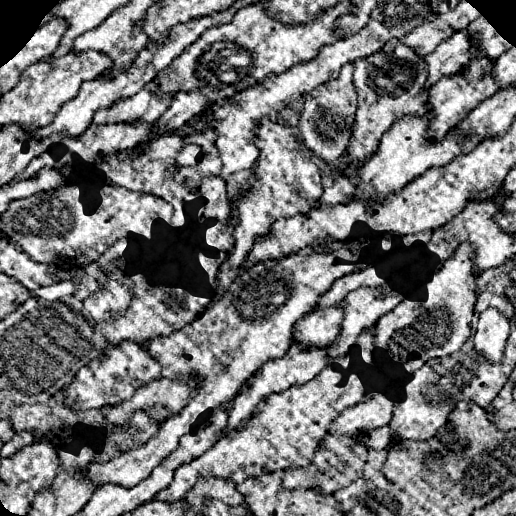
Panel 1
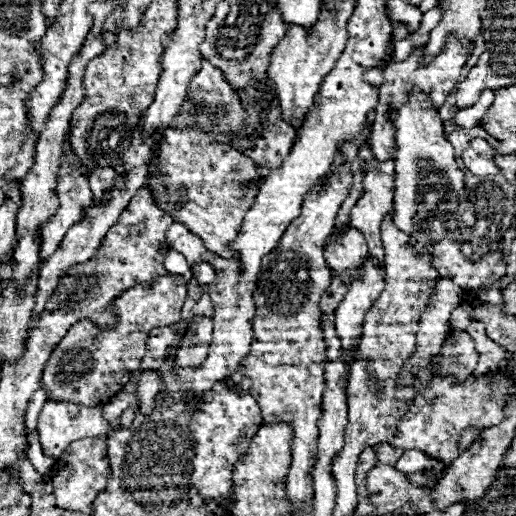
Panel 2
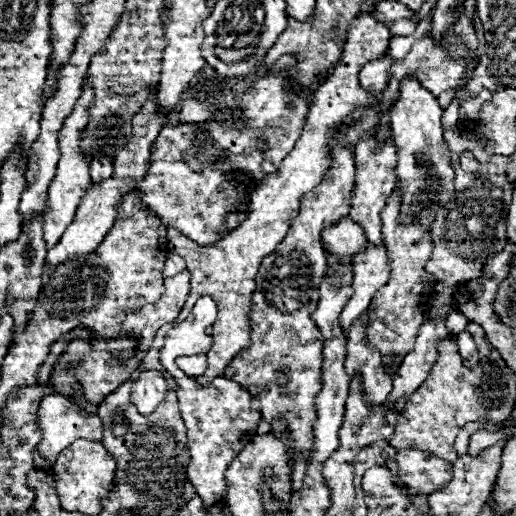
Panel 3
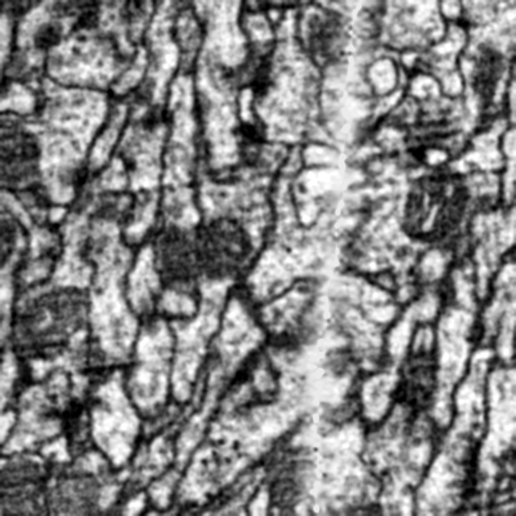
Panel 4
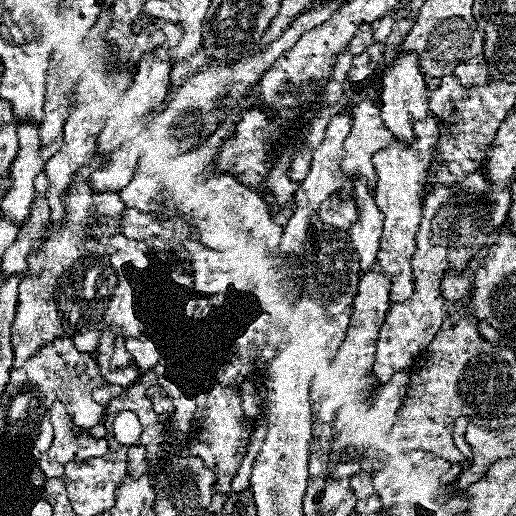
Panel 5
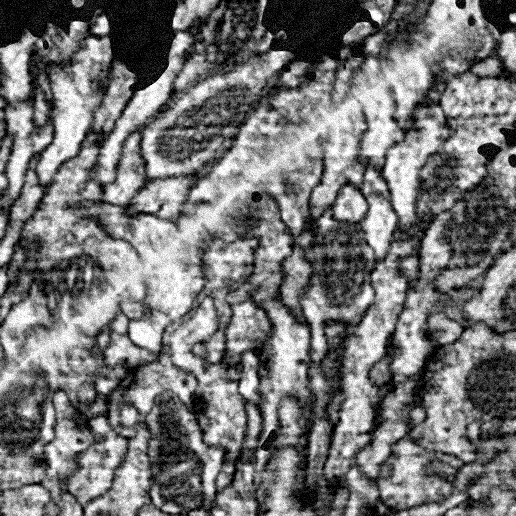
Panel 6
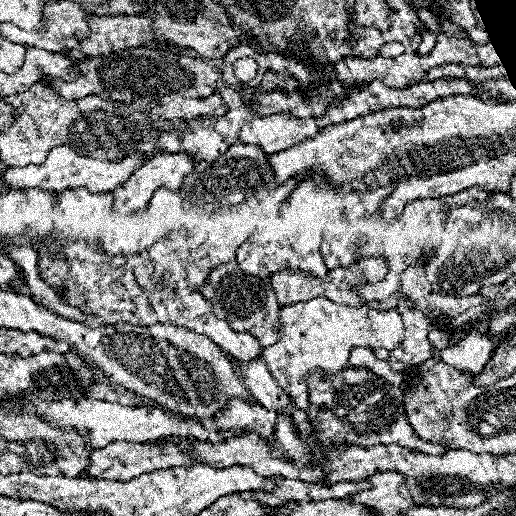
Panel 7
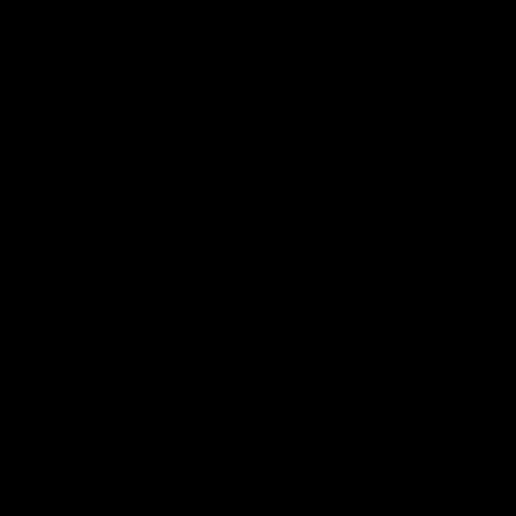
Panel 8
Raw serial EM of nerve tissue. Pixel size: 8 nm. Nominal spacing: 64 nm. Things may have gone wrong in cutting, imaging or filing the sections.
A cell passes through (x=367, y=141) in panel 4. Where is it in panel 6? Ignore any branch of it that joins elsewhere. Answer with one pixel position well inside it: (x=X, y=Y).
(x=172, y=269)

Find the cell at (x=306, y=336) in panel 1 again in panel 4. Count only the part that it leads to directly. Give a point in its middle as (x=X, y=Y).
(x=173, y=303)

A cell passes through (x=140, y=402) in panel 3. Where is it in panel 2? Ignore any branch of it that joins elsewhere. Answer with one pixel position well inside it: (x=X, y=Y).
(x=148, y=390)

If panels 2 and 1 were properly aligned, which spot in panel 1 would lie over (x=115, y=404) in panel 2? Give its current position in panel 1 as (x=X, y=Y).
(x=54, y=273)

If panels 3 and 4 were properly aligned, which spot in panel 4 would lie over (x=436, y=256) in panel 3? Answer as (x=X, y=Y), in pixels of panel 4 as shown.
(x=80, y=283)

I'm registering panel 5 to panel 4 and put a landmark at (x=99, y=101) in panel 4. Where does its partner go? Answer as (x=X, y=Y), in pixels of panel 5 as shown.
(x=394, y=432)

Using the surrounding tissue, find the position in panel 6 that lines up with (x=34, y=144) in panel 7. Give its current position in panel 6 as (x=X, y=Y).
(x=460, y=109)

